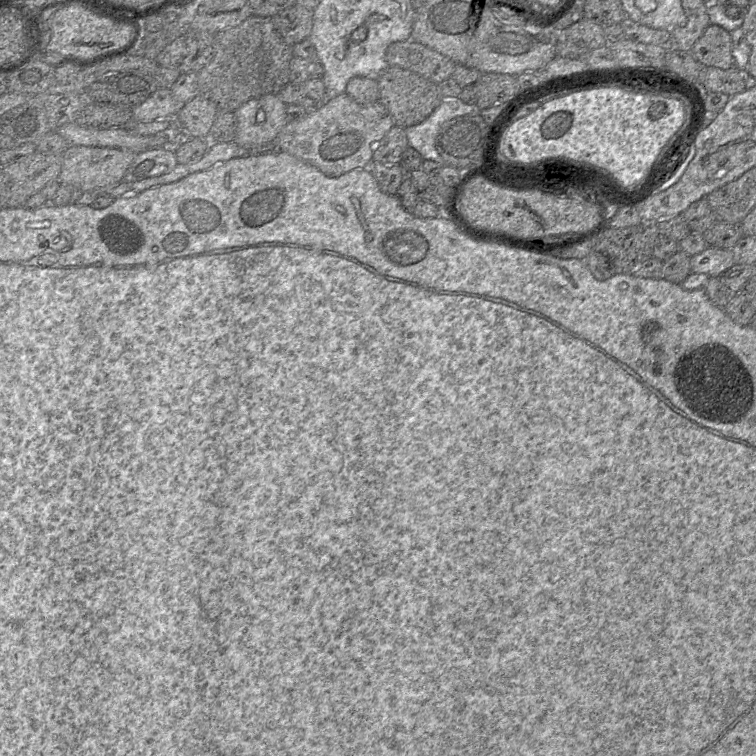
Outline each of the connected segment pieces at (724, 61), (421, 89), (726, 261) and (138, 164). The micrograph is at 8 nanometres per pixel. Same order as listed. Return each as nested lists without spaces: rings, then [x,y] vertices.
[[[710,24],[695,41],[690,53],[703,66],[729,69],[734,67],[730,32]]]
[[[389,66],[378,78],[379,102],[391,115],[394,125],[407,128],[423,122],[441,103],[438,85],[409,70]]]
[[[709,247],[690,258],[692,273],[705,274],[709,277],[720,277],[734,265],[731,249]]]
[[[163,146],[148,149],[136,155],[127,169],[125,182],[137,182],[166,174],[178,164],[174,147]]]

